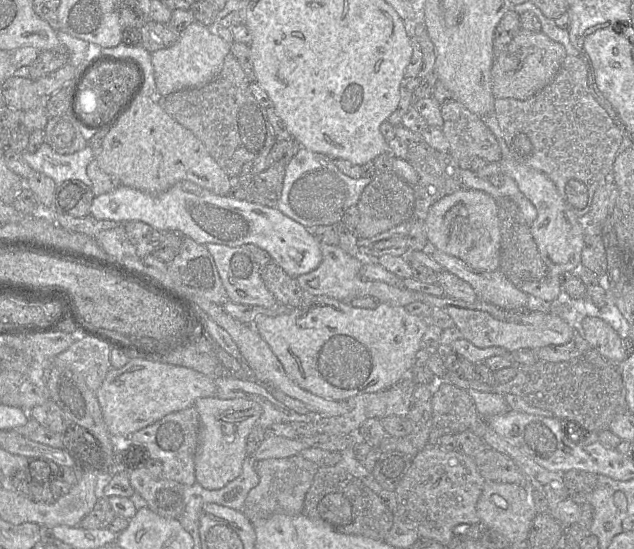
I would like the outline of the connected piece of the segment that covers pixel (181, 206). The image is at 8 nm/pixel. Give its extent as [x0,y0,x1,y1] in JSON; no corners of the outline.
[91,181,322,279]

